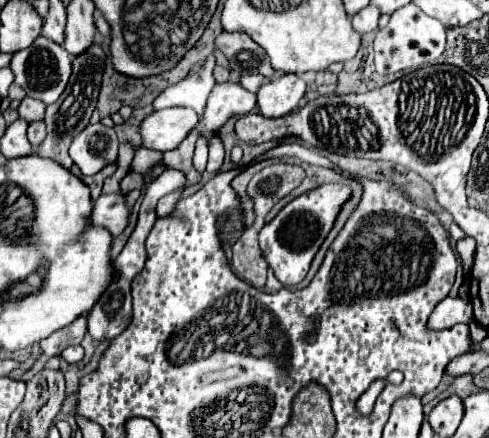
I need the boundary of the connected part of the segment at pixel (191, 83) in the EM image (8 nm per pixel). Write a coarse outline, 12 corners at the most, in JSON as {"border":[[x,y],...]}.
{"border":[[207,57],[197,75],[167,87],[153,111],[191,107],[201,117],[215,85],[215,57]]}

